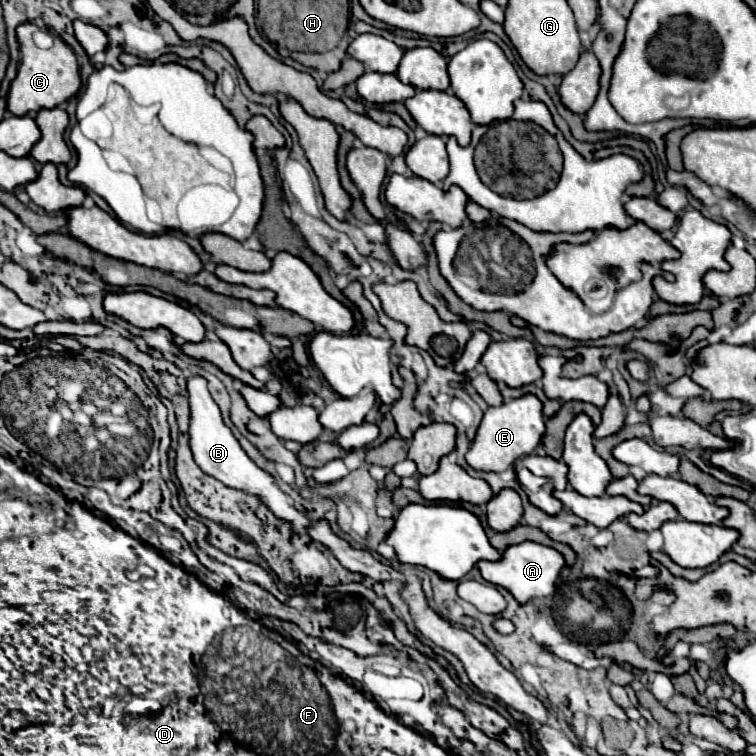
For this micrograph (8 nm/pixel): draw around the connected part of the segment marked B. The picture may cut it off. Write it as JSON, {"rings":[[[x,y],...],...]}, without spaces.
{"rings":[[[189,376],[187,390],[189,390],[189,402],[191,402],[191,452],[193,452],[197,466],[205,474],[221,480],[225,486],[257,496],[275,514],[275,518],[291,524],[293,534],[299,534],[299,536],[307,534],[311,520],[303,512],[295,510],[295,506],[291,504],[291,498],[283,490],[279,490],[275,480],[267,472],[257,468],[253,464],[253,460],[243,452],[243,448],[239,446],[239,442],[231,434],[231,430],[223,424],[219,406],[213,402],[213,398],[207,390],[207,382],[199,376]]]}

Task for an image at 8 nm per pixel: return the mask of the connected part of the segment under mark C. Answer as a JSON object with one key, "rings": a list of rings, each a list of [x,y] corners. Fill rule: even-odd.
{"rings":[[[27,22],[17,28],[17,40],[21,48],[21,66],[17,70],[17,78],[11,82],[11,90],[7,96],[7,110],[15,116],[25,116],[29,112],[39,112],[41,108],[55,108],[61,102],[69,100],[77,94],[81,86],[79,64],[75,62],[73,50],[63,42],[63,38],[53,36],[53,46],[43,50],[33,42],[33,34],[39,26]]]}

